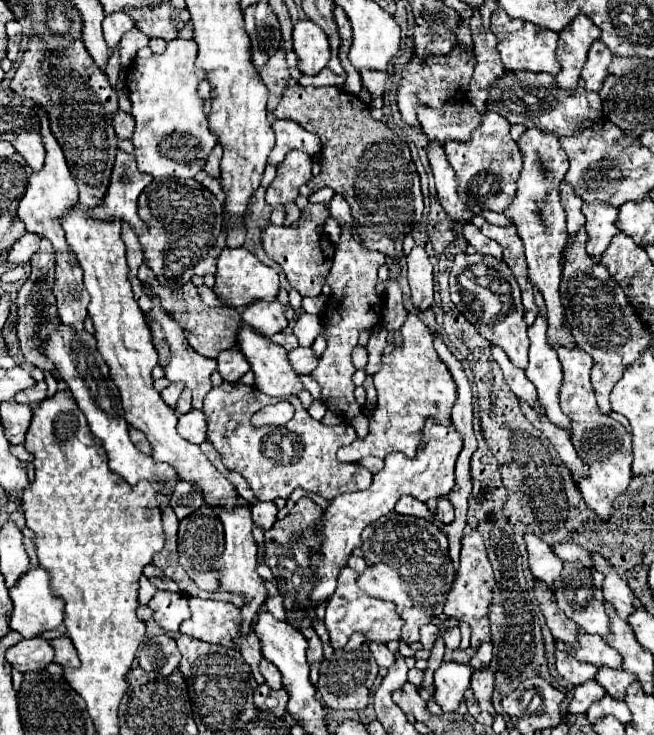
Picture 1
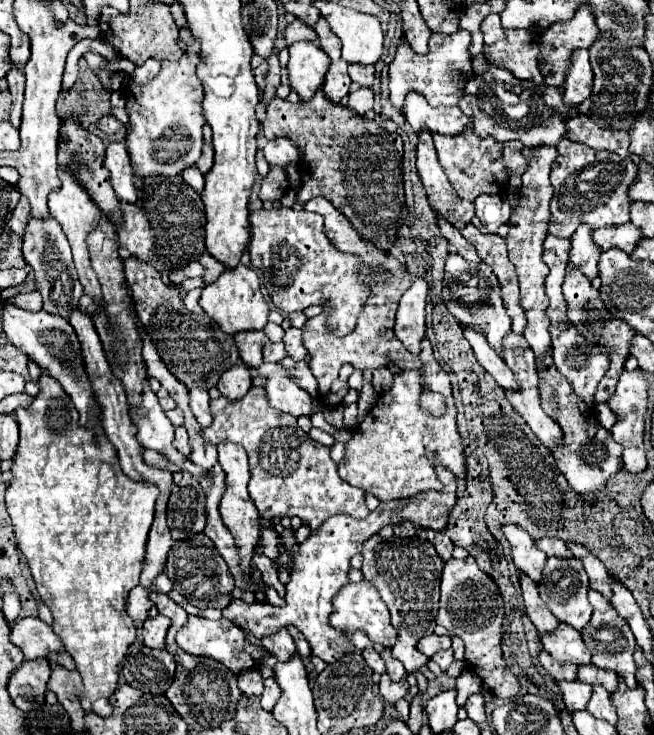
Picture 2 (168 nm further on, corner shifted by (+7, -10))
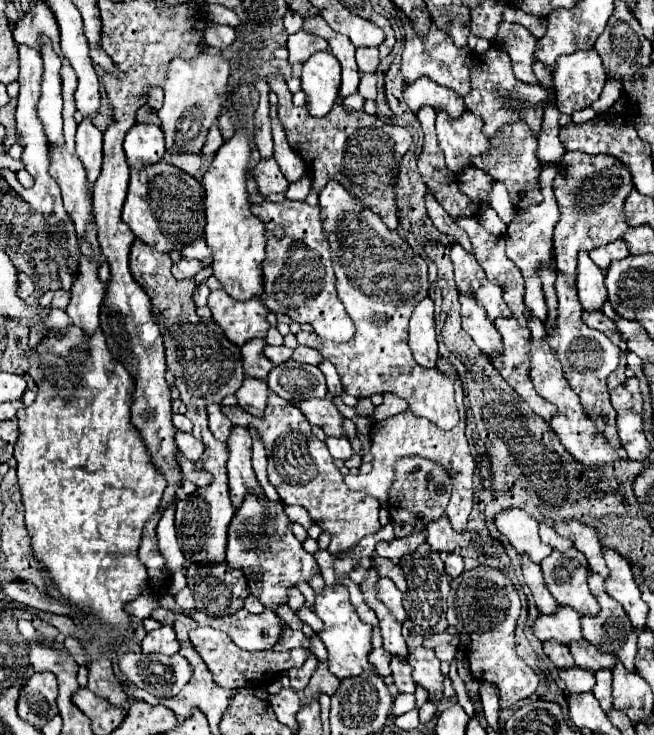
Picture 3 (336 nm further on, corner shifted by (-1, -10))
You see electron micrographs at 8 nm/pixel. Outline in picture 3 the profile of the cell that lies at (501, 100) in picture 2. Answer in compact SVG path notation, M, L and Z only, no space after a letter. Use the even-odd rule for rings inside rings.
M490 48L482 56L476 56L476 64L470 70L470 82L472 90L464 96L464 104L472 114L484 120L482 130L488 138L496 136L506 124L514 122L528 124L530 132L534 132L536 136L542 128L542 116L546 104L554 102L556 98L554 90L548 90L542 84L522 84L520 80L516 80L508 54L498 48Z

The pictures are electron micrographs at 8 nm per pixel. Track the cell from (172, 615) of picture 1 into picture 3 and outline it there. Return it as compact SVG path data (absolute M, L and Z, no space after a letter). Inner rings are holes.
M160 626L156 630L150 630L142 640L142 652L158 652L158 654L172 656L178 652L178 648L180 642L174 634L174 628L170 626Z

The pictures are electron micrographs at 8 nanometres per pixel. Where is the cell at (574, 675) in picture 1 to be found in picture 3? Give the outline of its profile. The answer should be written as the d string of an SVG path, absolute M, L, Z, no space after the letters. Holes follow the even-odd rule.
M544 642L544 652L546 656L556 664L556 668L566 670L574 668L574 658L570 656L570 650L558 642Z

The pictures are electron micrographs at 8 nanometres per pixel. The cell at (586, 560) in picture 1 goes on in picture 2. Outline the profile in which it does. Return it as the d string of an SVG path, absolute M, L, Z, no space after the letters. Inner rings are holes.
M540 538L540 540L536 540L536 546L542 552L546 552L546 556L558 556L558 558L570 558L572 556L566 542L560 538Z

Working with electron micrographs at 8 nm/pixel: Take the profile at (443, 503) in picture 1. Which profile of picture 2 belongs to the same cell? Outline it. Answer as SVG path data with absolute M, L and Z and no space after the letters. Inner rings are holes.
M436 532L436 536L434 536L434 548L436 548L438 556L440 556L444 562L448 562L448 560L452 558L454 544L452 544L452 540L448 538L446 532Z

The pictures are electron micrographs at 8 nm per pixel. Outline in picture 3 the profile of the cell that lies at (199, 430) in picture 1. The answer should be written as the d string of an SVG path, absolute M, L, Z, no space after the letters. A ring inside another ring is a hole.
M176 432L176 446L180 454L192 462L196 462L204 452L204 444L186 432Z

